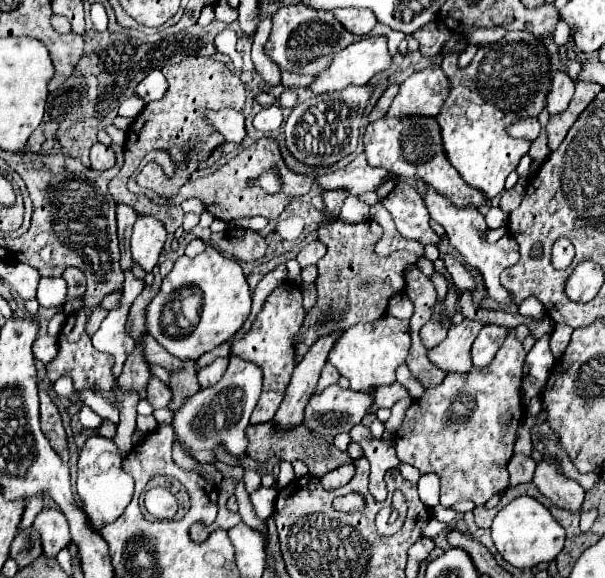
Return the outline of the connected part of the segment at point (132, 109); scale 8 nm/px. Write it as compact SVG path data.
M131 95L129 99L125 99L125 101L121 103L119 115L121 115L121 117L131 117L131 119L135 119L135 115L139 115L139 113L143 111L143 105L145 105L145 103L143 103L139 97Z

